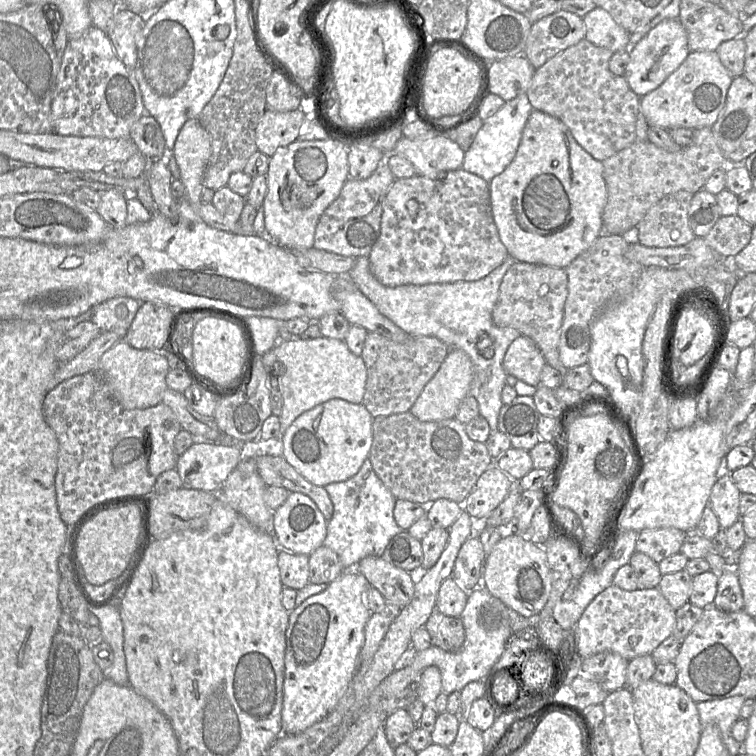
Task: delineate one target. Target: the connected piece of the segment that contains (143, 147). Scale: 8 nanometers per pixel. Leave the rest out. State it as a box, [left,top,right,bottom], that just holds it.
[130,114,166,160]

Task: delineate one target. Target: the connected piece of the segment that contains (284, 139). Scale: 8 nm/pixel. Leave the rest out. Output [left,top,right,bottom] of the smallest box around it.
[255,108,305,157]

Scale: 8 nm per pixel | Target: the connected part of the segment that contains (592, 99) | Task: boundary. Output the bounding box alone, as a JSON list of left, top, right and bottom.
[526,38,641,162]

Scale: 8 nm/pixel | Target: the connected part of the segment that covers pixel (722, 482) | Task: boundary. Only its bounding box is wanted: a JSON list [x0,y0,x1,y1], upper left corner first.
[709,471,741,529]

